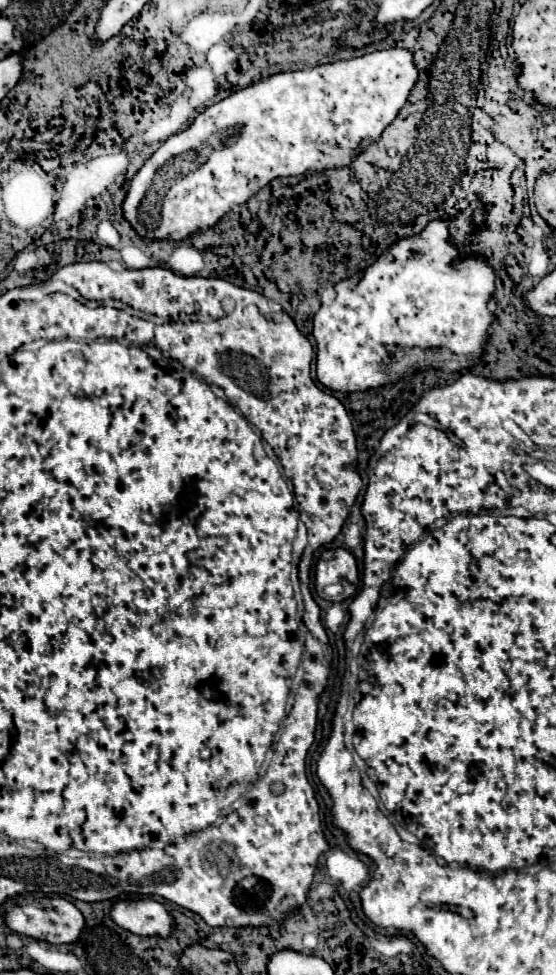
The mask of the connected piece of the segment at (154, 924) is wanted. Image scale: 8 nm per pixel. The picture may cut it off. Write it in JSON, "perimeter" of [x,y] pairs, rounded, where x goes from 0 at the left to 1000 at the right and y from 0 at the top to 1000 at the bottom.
{"perimeter":[[[216,923],[201,931],[201,944],[248,960],[309,960],[317,944],[295,927],[281,923]]]}

